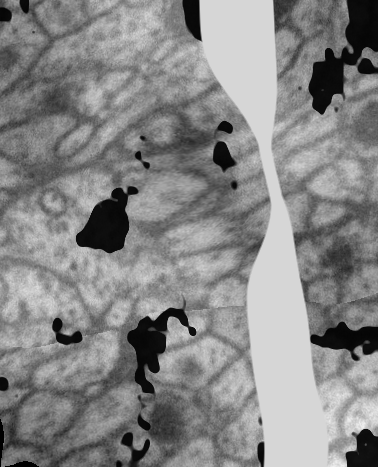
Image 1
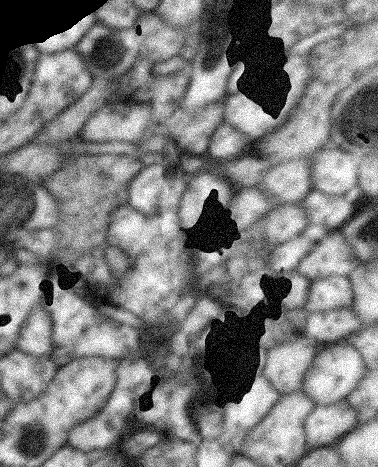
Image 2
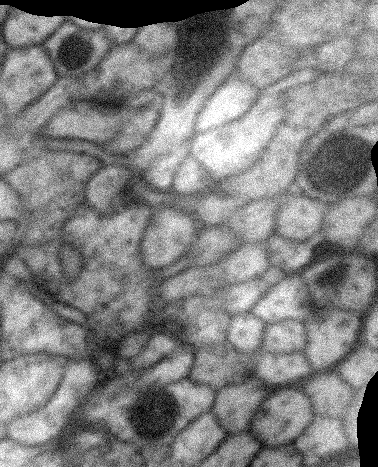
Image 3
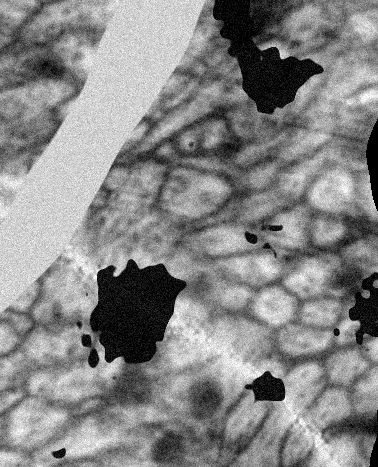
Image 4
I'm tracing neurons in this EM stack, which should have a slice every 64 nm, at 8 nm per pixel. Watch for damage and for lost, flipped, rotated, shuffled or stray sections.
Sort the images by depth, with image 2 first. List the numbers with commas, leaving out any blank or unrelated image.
2, 3, 4, 1

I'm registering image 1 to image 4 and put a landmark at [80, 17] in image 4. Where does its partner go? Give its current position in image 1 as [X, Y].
[88, 51]

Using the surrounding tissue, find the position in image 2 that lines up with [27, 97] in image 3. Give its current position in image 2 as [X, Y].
[63, 102]

